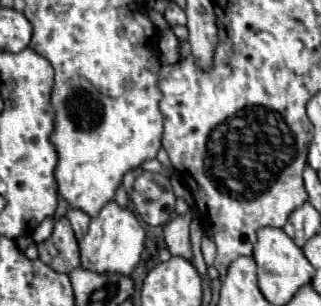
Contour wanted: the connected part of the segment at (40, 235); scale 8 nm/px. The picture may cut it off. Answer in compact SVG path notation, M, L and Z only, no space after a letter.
M48 216L48 218L44 218L38 226L32 232L32 239L36 244L40 242L40 240L46 240L50 234L52 234L52 228L54 228L54 218L52 216Z

